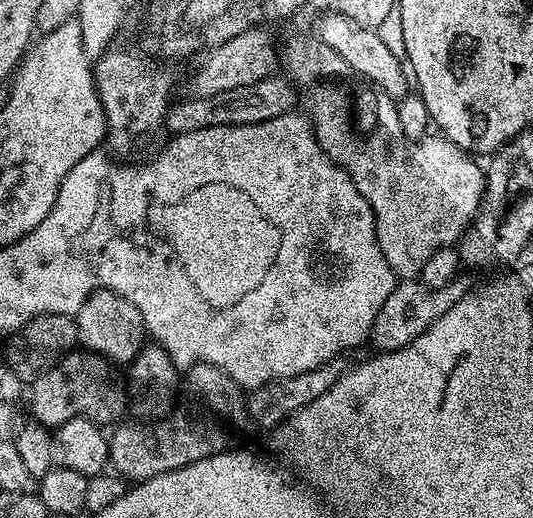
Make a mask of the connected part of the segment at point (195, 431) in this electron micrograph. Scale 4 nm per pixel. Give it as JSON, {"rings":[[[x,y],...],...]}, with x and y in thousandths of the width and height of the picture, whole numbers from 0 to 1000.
{"rings":[[[381,699],[356,708],[345,722],[338,774],[317,797],[298,805],[304,807],[298,815],[231,813],[212,824],[214,838],[210,830],[203,846],[205,898],[212,913],[257,934],[285,919],[300,919],[300,911],[323,911],[345,903],[345,896],[368,896],[368,888],[441,867],[456,851],[454,836],[465,824],[462,770],[456,747],[443,743],[435,726],[413,710]]]}

